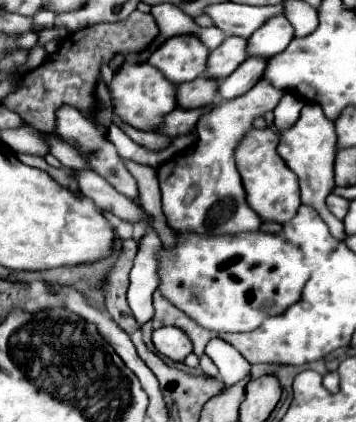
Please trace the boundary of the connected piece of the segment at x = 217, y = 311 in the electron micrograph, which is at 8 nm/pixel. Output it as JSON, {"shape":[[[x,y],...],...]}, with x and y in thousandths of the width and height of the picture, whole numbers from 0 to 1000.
{"shape":[[[716,547],[711,557],[621,557],[621,566],[559,566],[497,557],[492,590],[452,590],[447,690],[525,751],[587,784],[683,789],[711,784],[739,756],[784,746],[834,704],[868,661],[846,595],[795,557]]]}

